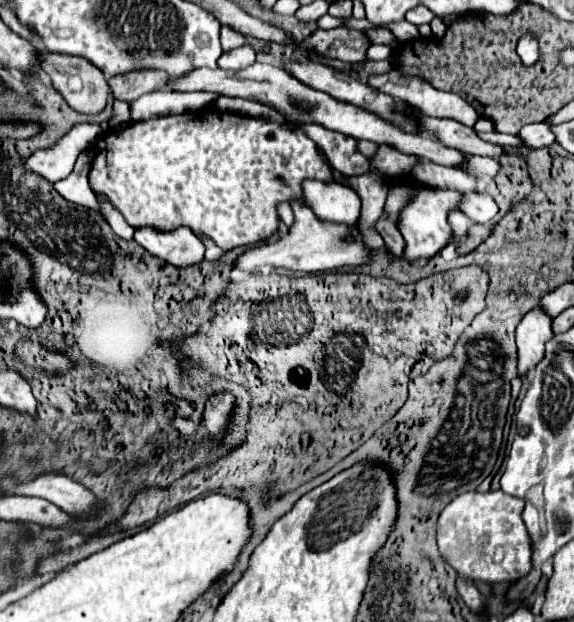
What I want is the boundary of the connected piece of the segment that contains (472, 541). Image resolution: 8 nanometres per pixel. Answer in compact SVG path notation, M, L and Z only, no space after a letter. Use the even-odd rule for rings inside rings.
M469 491L455 497L439 515L437 521L437 545L443 559L463 577L473 581L519 581L533 569L533 541L527 533L527 527L521 519L523 501L497 491ZM503 547L505 557L501 563L495 563L491 557L495 549Z

